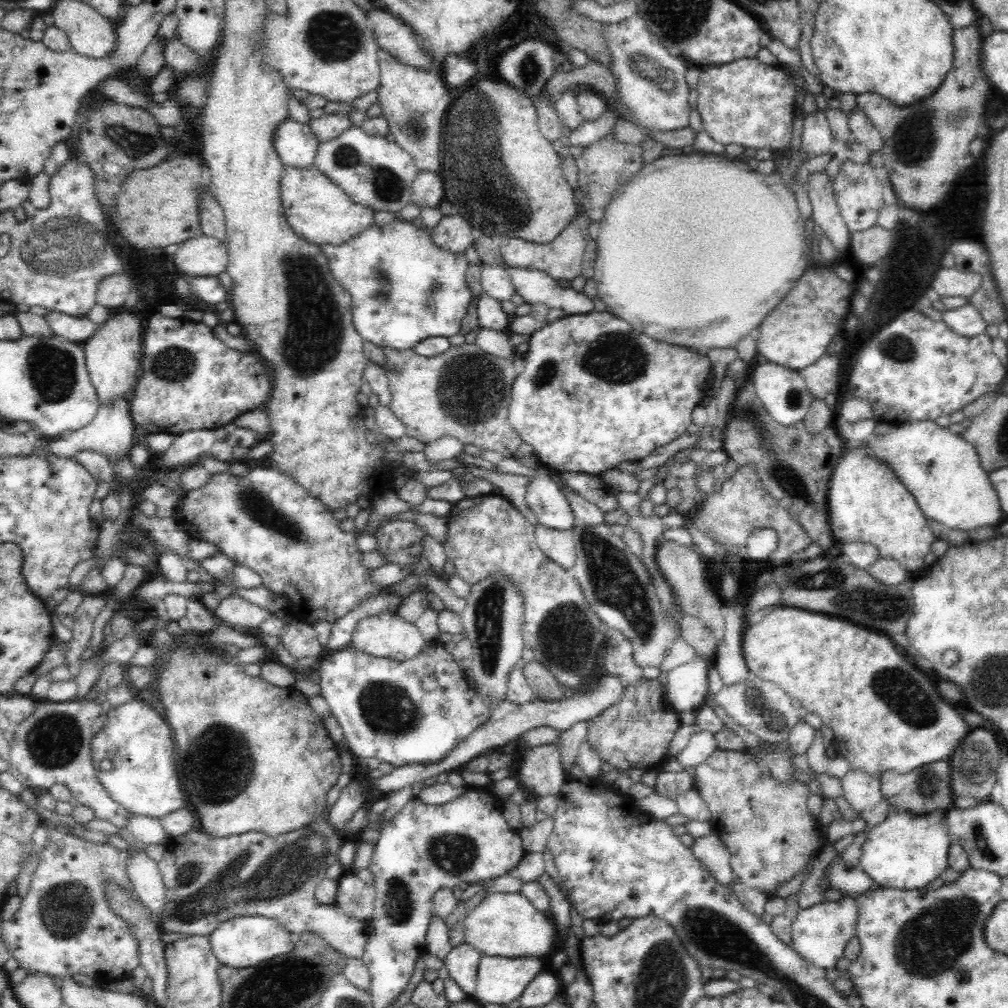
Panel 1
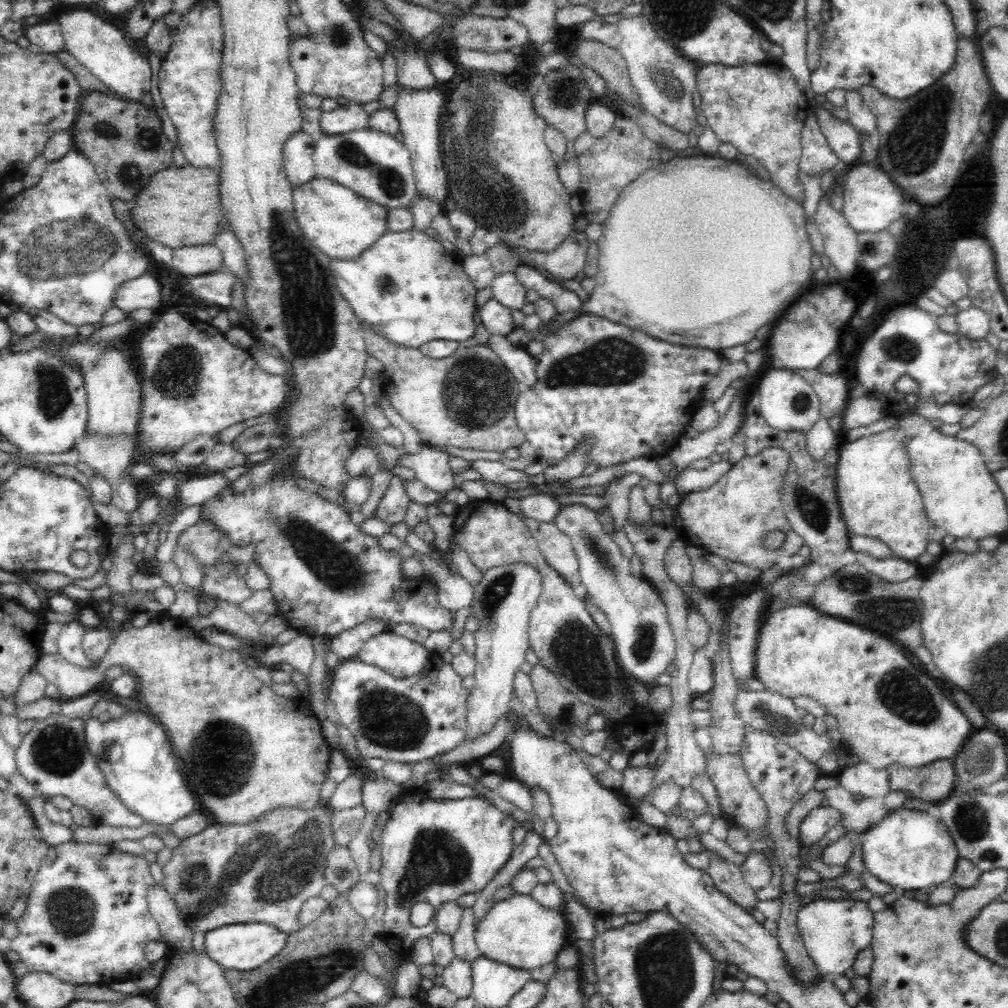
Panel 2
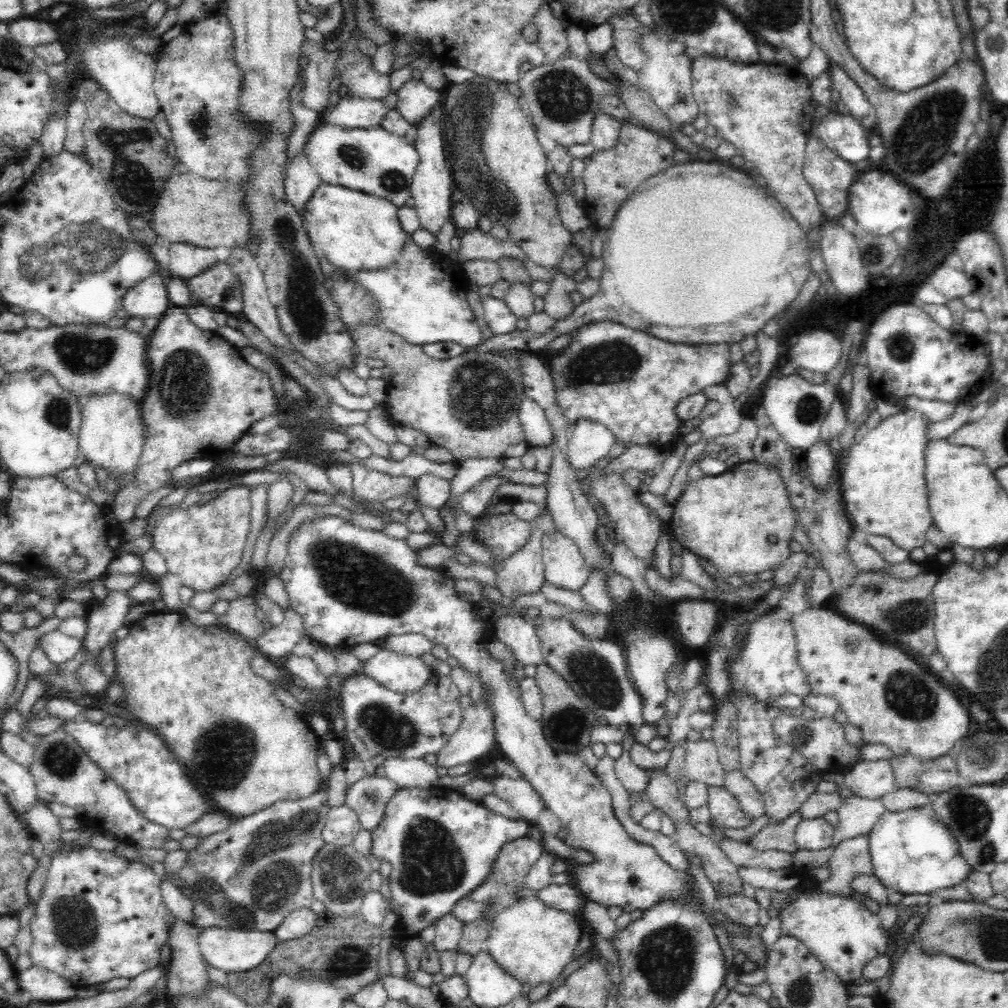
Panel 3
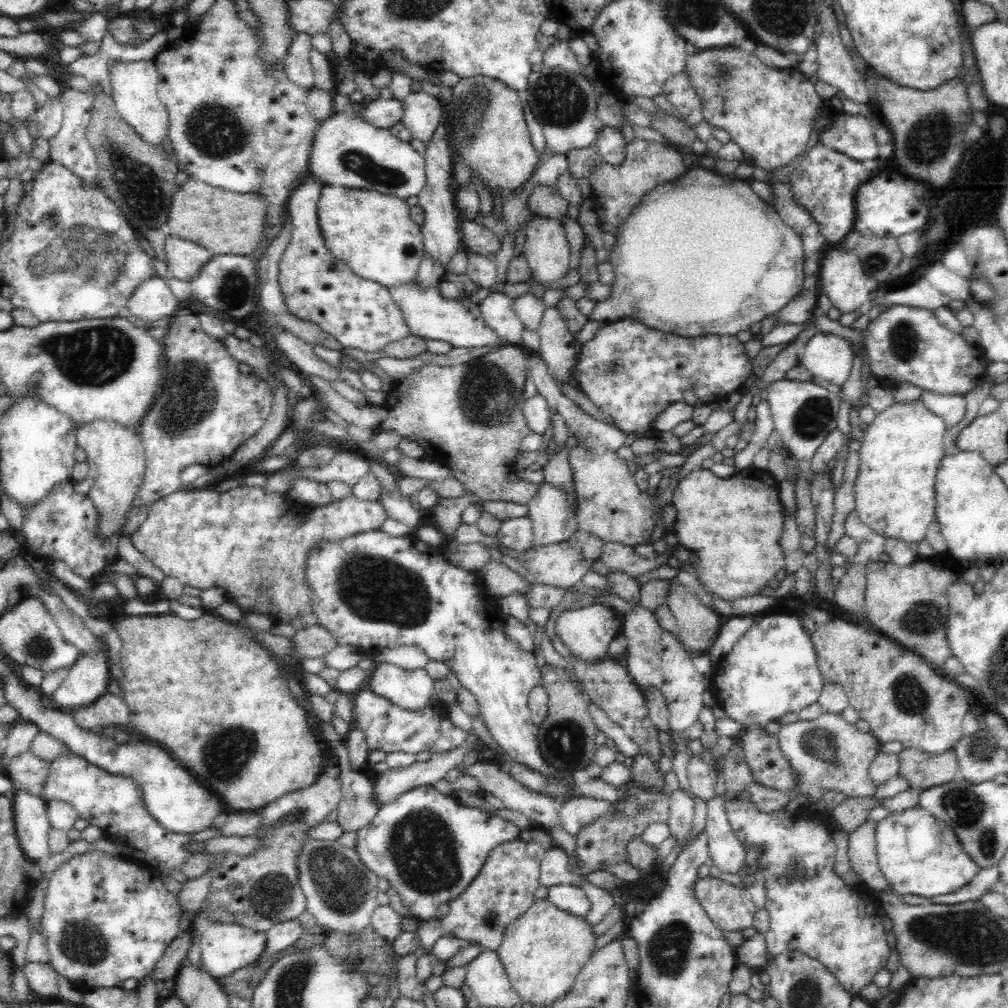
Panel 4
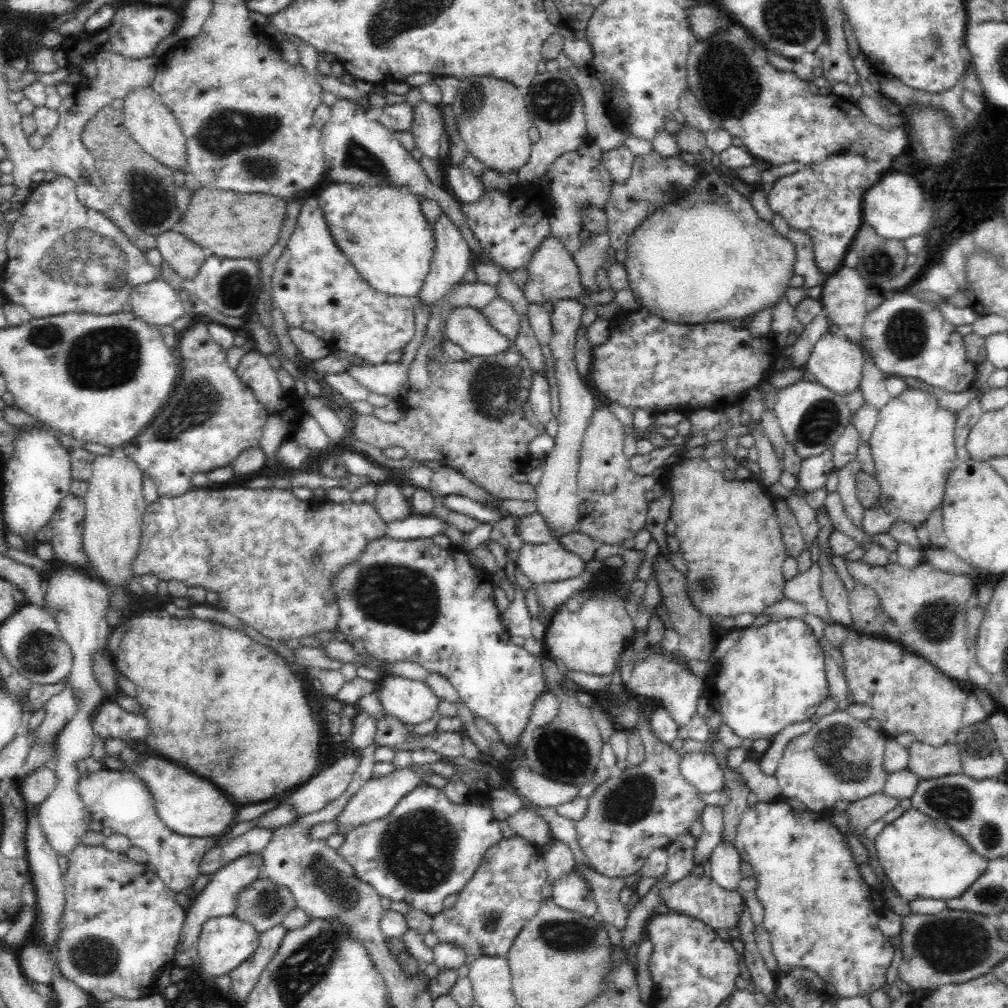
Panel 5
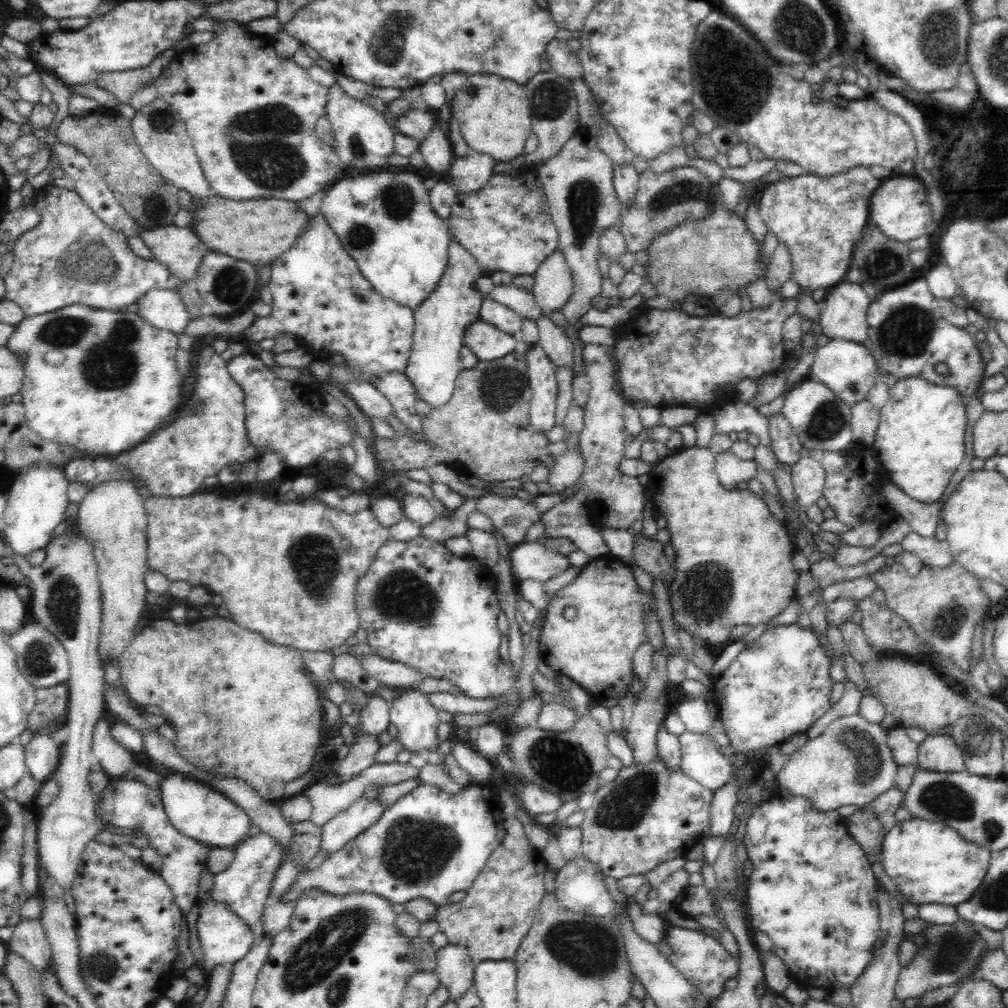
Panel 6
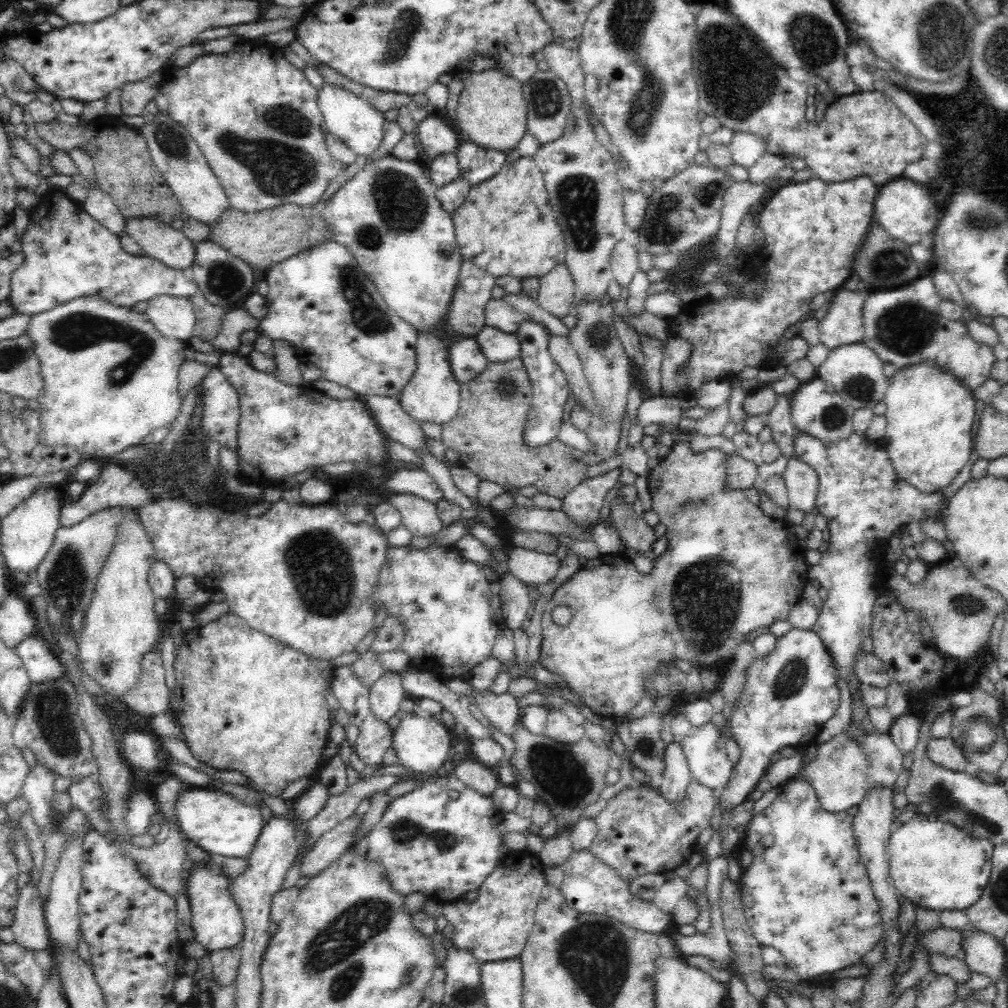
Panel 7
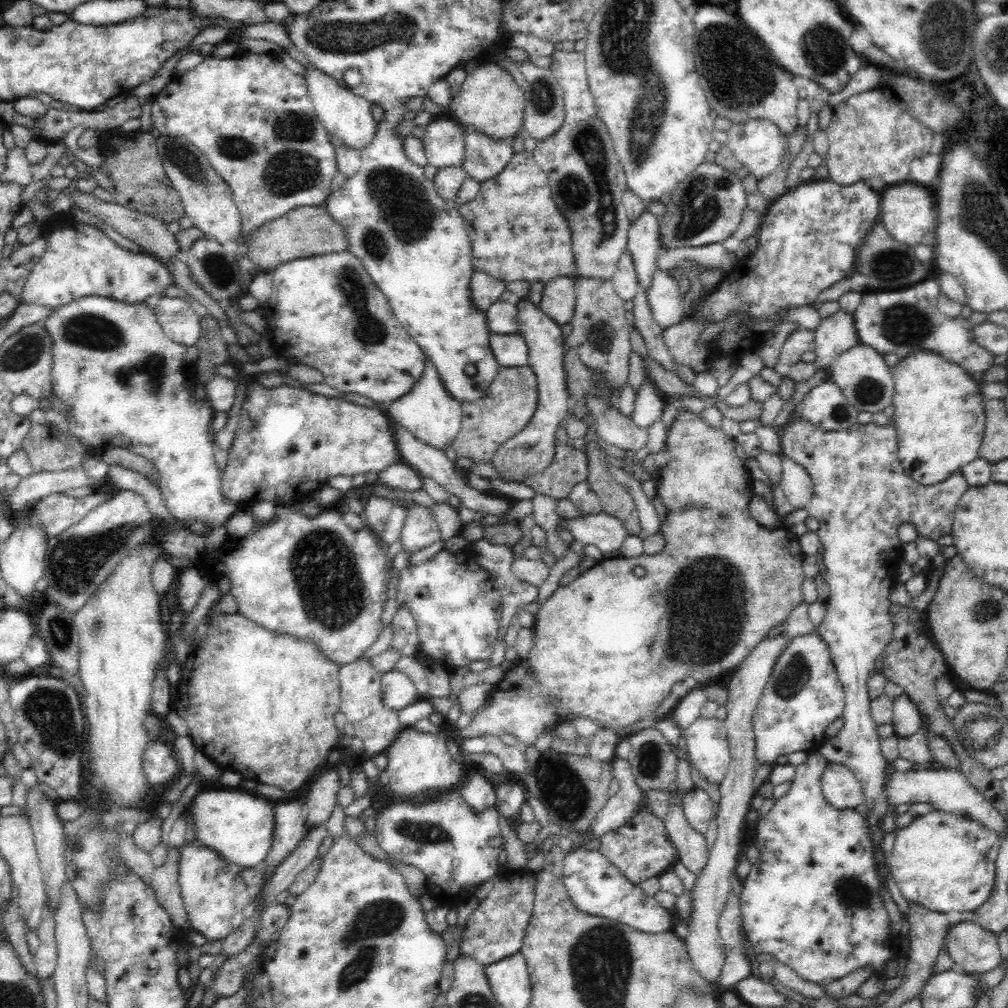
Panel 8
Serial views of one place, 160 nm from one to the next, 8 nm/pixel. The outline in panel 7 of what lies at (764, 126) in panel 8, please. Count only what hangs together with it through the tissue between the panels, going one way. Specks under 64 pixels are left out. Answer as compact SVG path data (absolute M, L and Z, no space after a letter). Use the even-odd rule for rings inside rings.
M733 131L732 140L728 145L733 162L745 166L747 169L756 164L765 154L769 154L763 138L751 132Z

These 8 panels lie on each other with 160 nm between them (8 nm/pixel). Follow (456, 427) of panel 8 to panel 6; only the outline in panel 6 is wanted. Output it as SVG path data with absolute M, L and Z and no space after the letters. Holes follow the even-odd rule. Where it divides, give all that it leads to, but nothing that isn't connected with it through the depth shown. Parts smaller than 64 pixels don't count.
M451 239L448 247L448 264L445 273L438 281L438 286L422 301L414 311L415 330L413 334L413 347L405 370L408 380L414 385L414 395L430 406L440 408L451 398L455 389L455 380L461 371L459 354L464 349L464 333L470 324L480 320L479 315L482 301L485 296L476 288L476 281L487 272L476 262L476 259L462 245Z

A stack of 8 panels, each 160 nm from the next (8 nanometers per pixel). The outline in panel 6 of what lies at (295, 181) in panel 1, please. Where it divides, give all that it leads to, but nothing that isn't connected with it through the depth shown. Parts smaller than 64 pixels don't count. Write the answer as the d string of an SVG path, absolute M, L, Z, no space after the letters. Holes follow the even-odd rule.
M386 167L354 172L334 182L330 192L322 200L321 213L342 246L357 262L361 273L385 299L415 311L438 286L448 264L451 238L447 221L440 218L432 208L430 194L418 172L391 172Z

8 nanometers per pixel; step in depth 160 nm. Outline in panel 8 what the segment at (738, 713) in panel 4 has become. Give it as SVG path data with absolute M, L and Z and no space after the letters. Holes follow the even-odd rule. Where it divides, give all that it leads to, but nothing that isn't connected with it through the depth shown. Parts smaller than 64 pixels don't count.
M819 633L792 637L787 647L780 653L780 658L772 670L772 676L764 687L758 706L752 717L756 741L757 764L776 764L776 759L782 754L803 750L816 751L825 741L826 728L843 715L845 694L842 683L833 664L828 645Z

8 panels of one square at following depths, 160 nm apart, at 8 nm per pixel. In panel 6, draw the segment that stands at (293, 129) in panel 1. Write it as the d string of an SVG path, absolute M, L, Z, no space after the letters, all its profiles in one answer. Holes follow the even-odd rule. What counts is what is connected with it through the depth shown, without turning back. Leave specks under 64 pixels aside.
M322 213L316 214L309 220L309 225L305 228L305 231L298 237L298 240L292 245L292 248L289 248L283 255L280 255L274 262L270 264L271 276L268 283L269 289L272 293L272 304L271 313L268 316L257 317L257 320L250 328L244 330L244 336L247 340L254 340L260 342L265 338L275 338L277 334L286 333L292 334L294 338L298 341L304 340L306 346L314 352L324 352L324 354L333 355L334 353L340 353L342 355L342 362L338 364L329 364L330 365L330 380L332 384L344 386L348 383L353 383L354 381L372 383L376 379L381 379L381 376L384 373L389 372L400 372L404 373L409 361L409 356L413 347L413 334L415 330L415 316L414 311L410 307L404 307L394 303L390 299L385 299L379 292L373 289L372 283L365 278L361 273L357 262L348 254L348 251L342 246L340 239L336 236L332 227L328 224L328 221L324 219Z

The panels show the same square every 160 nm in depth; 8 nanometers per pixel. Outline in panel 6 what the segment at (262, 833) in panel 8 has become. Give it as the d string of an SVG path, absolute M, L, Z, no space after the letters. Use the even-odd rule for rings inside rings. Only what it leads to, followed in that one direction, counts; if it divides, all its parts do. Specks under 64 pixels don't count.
M180 773L170 774L158 782L158 794L174 828L202 844L234 850L251 836L252 822L248 814L232 799L196 779L184 777Z

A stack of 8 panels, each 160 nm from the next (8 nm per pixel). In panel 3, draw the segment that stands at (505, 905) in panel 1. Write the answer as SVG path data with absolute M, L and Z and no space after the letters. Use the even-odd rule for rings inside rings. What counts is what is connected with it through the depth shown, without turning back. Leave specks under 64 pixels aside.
M520 896L518 902L505 908L493 920L487 936L488 951L522 986L550 986L574 959L574 952L584 933L585 924L579 916L552 908L537 896Z

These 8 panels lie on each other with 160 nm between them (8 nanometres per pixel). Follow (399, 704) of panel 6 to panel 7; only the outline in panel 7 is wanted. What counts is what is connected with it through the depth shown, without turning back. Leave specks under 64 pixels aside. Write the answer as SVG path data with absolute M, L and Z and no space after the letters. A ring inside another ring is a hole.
M424 713L404 714L400 725L393 729L393 741L391 747L396 751L396 763L404 766L409 775L405 778L422 776L436 776L442 772L444 762L450 756L451 735L444 723L436 723L436 720Z

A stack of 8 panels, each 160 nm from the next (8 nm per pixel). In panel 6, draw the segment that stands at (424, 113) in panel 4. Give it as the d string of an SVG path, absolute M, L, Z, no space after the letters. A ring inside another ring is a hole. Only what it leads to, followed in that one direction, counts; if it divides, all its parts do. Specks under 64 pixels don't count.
M438 126L432 129L423 141L419 142L419 150L423 154L425 166L428 166L439 177L448 174L455 153L446 132Z

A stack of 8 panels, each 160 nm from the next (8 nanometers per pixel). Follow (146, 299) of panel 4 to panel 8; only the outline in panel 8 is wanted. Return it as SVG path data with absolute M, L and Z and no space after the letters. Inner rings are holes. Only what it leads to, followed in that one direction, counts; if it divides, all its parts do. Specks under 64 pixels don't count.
M163 295L155 306L155 313L168 339L185 347L198 342L202 331L201 316L196 314L186 299Z

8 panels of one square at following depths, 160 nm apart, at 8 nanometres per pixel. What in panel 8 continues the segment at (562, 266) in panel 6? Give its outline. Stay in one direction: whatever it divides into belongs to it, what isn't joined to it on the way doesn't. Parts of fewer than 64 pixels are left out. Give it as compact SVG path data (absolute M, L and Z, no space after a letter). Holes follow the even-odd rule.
M559 276L545 282L539 307L559 327L571 324L574 318L575 281L568 276Z

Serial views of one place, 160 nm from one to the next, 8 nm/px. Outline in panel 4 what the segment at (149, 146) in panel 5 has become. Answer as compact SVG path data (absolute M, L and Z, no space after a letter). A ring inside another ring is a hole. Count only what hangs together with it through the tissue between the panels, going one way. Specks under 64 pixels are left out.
M155 60L138 62L118 62L110 68L109 80L114 89L113 102L119 116L134 130L140 138L154 147L162 146L162 141L169 134L170 120L168 110L158 97L158 74Z

